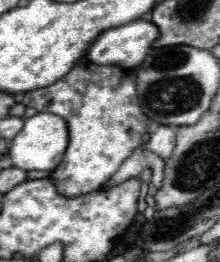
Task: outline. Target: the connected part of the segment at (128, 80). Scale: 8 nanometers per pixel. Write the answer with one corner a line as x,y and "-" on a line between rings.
82,60
52,86
26,92
22,102
24,106
32,106
38,112
52,112
68,122
70,142
64,160
52,174
58,192
64,196
82,196
98,190
140,148
142,136
148,134
148,118
140,108
134,74
126,70
112,74
112,68

